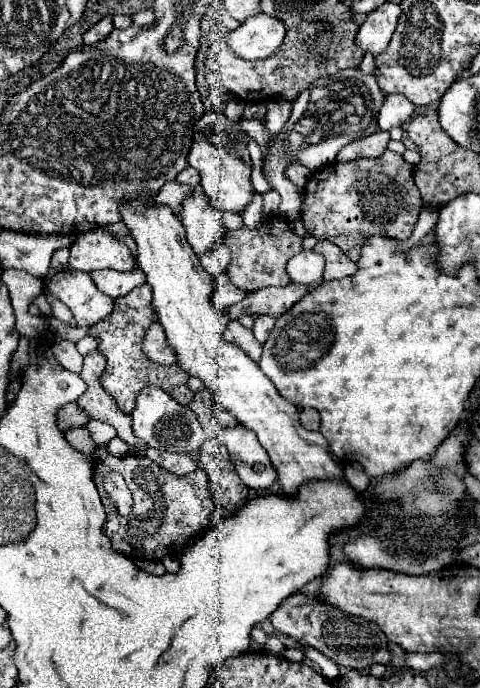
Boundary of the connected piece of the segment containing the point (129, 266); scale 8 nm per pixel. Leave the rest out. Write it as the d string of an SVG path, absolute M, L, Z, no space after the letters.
M92 229L80 233L70 247L70 267L78 271L114 269L114 271L134 271L136 259L130 249L106 233L104 229Z

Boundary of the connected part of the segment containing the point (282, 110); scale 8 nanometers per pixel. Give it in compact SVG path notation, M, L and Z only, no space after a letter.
M272 99L272 101L268 101L267 103L264 127L270 134L270 141L272 141L276 139L276 135L286 125L286 119L290 117L290 111L292 111L292 103L286 101L286 99Z

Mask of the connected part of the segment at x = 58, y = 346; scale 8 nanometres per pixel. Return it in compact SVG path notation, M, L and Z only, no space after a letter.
M60 339L52 345L52 351L54 351L54 357L60 365L66 365L66 369L72 371L72 373L80 373L82 355L78 353L76 343L72 343L68 339Z

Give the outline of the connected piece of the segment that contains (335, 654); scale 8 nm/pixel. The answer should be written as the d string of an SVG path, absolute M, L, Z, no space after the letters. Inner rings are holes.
M296 593L296 595L284 599L284 603L272 613L270 621L272 621L272 625L278 633L288 635L294 641L310 643L314 649L324 653L328 659L332 659L340 667L366 669L374 663L390 665L388 641L386 641L386 635L382 633L382 629L376 623L366 621L362 617L346 615L344 611L322 601L320 597Z

